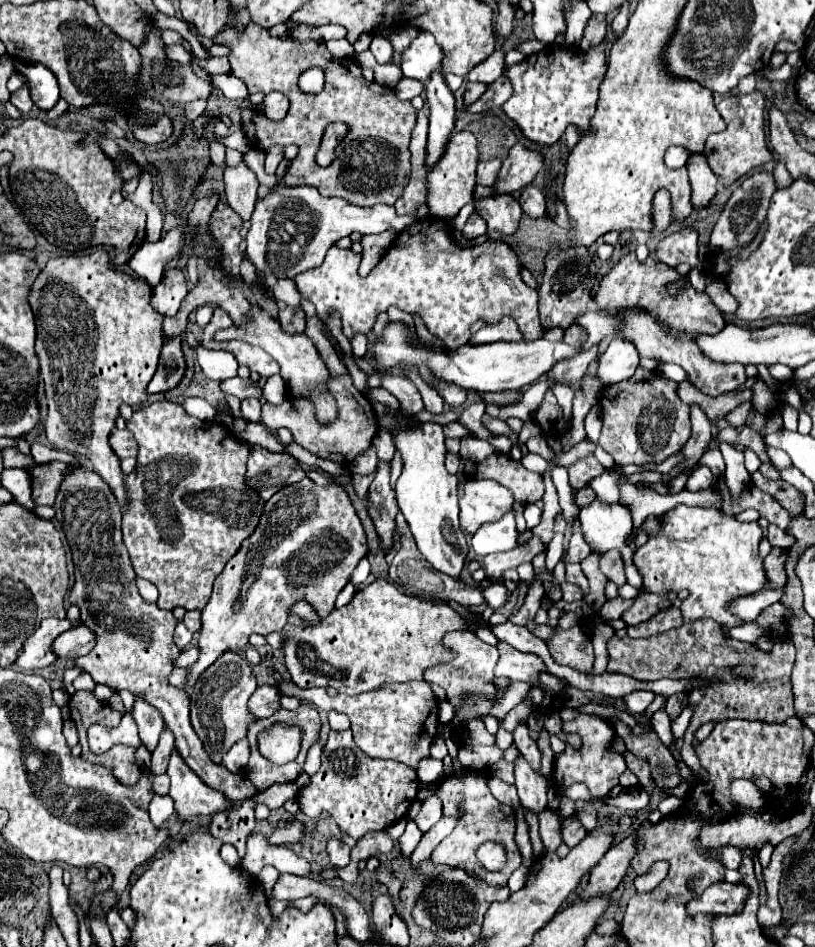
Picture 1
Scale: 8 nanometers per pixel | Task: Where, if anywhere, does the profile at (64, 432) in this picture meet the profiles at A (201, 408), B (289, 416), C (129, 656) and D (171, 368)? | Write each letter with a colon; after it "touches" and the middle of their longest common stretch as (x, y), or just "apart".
A: apart
B: apart
C: touches (108, 486)
D: touches (156, 367)

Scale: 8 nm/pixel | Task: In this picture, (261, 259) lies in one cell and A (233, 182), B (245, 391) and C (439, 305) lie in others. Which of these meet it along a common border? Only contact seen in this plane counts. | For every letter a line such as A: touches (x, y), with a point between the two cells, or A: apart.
A: touches (253, 209)
B: apart
C: touches (315, 266)

